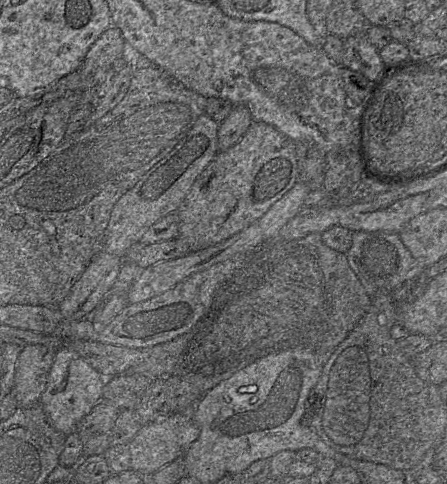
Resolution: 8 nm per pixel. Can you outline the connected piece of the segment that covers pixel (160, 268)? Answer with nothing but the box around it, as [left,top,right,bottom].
[131,248,226,304]

